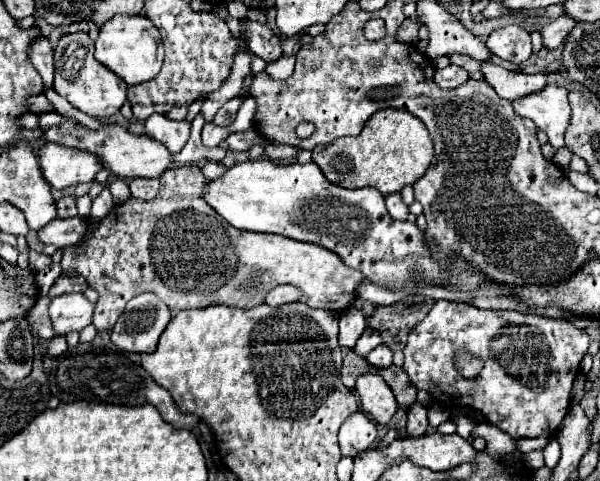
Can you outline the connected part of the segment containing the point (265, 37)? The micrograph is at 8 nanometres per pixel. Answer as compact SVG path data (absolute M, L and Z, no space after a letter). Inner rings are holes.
M244 20L244 36L246 36L250 50L256 56L264 58L266 62L274 62L282 56L280 40L270 26L258 24L258 22L252 22L252 20Z

